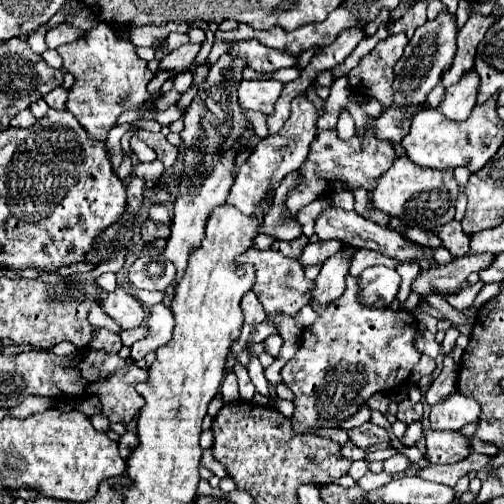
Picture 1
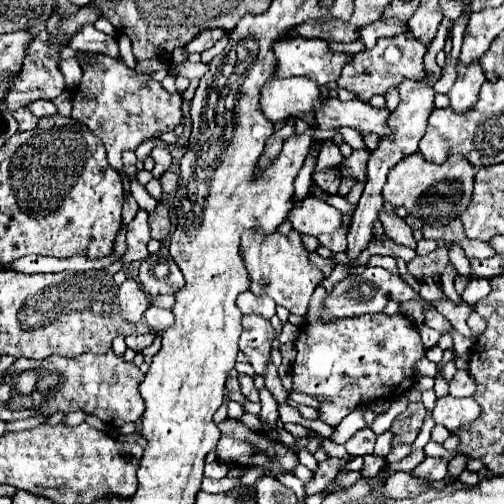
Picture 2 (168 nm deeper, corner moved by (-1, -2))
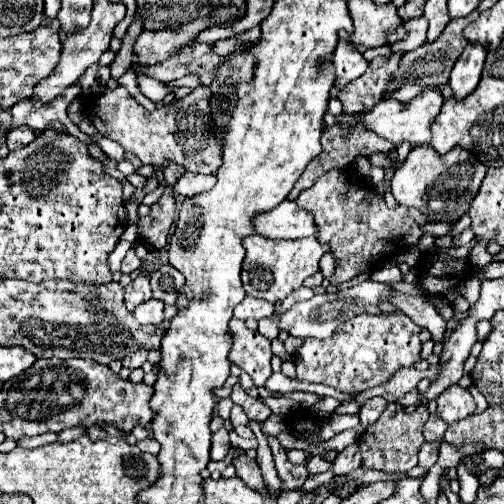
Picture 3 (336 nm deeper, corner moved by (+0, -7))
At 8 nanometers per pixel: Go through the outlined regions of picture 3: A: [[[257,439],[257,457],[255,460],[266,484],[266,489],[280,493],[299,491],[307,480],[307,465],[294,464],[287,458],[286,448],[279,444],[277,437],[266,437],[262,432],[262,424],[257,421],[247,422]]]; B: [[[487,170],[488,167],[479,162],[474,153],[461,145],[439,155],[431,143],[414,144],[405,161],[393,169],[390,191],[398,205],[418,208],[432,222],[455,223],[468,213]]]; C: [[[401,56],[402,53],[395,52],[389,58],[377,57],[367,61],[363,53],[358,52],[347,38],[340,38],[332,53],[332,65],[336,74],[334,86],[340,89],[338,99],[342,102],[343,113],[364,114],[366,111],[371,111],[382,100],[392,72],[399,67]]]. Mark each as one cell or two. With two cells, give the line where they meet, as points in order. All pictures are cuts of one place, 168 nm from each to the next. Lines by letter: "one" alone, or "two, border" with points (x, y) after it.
A: two, border (268, 438), (268, 446), (273, 456), (273, 464), (279, 480), (280, 490)
B: one
C: two, border (369, 61), (366, 69), (360, 75), (351, 79), (340, 89)

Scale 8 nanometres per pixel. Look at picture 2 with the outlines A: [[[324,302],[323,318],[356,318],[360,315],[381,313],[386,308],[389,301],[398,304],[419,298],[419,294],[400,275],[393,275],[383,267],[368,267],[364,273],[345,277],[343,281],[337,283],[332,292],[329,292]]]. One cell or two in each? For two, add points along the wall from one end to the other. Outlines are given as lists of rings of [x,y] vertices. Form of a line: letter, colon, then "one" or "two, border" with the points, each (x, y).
A: one

